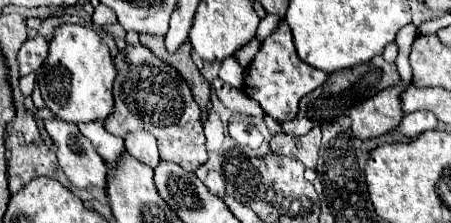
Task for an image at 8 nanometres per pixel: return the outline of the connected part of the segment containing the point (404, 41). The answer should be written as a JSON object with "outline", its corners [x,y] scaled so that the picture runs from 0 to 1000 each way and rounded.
{"outline":[[[909,103],[909,112],[891,121],[891,139],[882,139],[882,157],[878,157],[878,202],[882,202],[882,220],[896,229],[896,238],[905,238],[905,229],[909,229],[909,193],[918,184],[918,157],[927,157],[922,112]]]}

